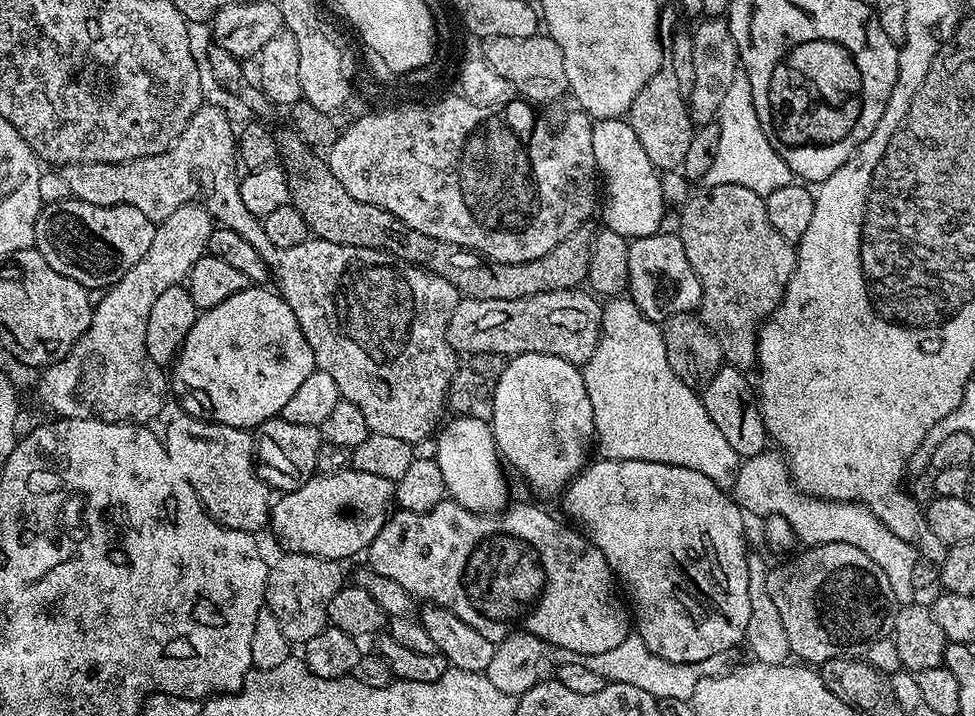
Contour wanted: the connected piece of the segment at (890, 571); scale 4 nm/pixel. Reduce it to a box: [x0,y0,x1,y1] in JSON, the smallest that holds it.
[730,450,918,605]

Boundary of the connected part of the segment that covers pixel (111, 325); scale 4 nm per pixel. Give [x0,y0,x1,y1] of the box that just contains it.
[39,202,214,425]

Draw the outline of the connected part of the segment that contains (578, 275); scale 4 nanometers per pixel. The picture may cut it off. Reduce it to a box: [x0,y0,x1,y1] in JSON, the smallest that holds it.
[278,131,594,300]

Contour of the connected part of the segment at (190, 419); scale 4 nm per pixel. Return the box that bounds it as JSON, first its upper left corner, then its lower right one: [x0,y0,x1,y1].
[162,414,274,534]

